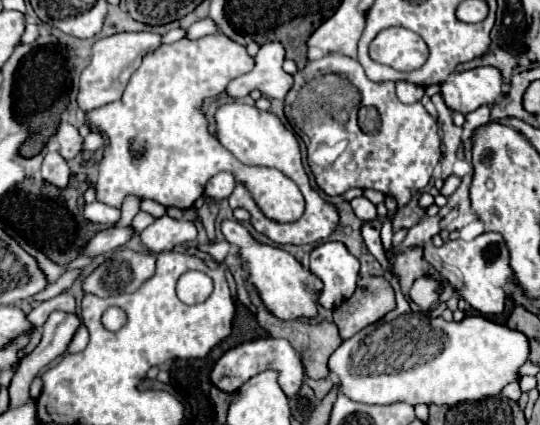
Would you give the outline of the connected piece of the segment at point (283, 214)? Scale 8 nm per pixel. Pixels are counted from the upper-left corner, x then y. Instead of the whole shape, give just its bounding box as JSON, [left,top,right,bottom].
[86,34,304,224]

